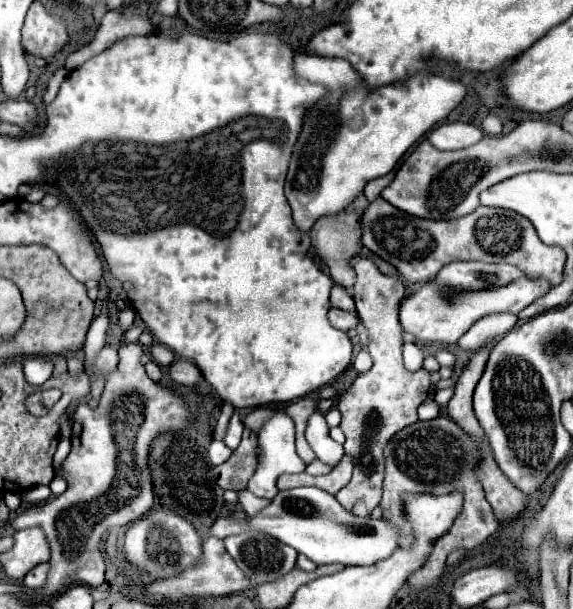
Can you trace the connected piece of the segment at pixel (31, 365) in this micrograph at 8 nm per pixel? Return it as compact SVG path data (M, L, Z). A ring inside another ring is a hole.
M44 357L26 359L23 366L24 377L26 377L26 381L32 383L32 385L42 385L44 379L48 379L54 370L52 361L50 361L50 367L48 367L48 359L44 359Z

